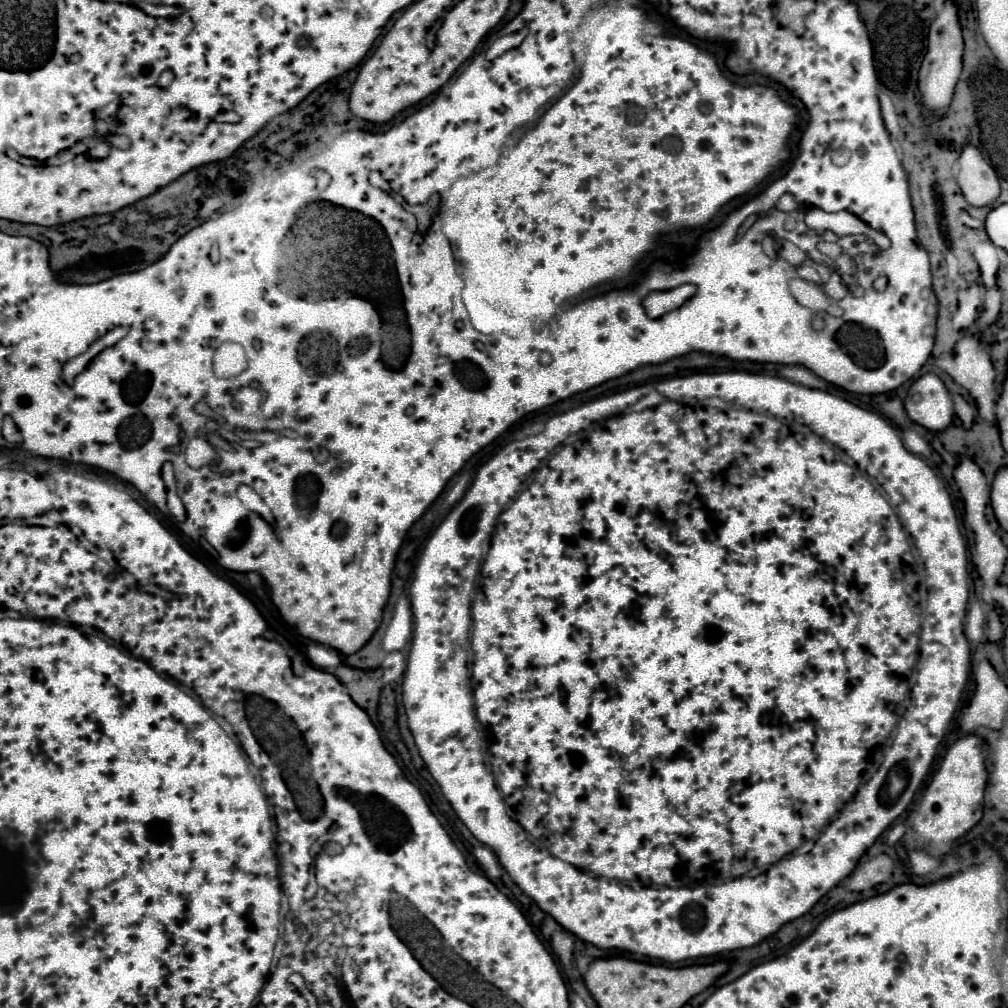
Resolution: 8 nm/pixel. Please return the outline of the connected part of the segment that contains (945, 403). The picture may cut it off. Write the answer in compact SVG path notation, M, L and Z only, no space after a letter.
M924 374L920 376L908 390L904 408L908 416L934 432L940 432L948 428L952 422L952 398L944 386L944 382L936 374Z

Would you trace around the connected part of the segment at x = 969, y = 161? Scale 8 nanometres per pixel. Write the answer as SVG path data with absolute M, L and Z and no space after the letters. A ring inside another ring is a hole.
M966 146L958 158L958 186L966 202L974 208L992 206L1000 196L1000 182L994 168L982 158L980 150Z

